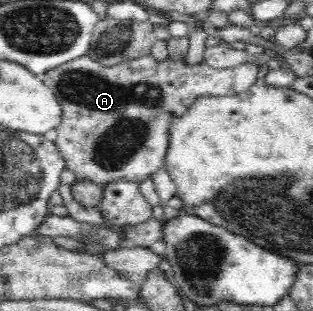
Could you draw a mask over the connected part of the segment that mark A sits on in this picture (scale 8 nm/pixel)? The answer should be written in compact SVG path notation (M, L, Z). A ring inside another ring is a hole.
M88 54L82 55L60 67L47 71L41 78L52 90L61 105L63 116L56 127L58 137L55 141L58 152L66 161L66 168L72 170L78 180L90 180L93 183L110 185L116 180L128 180L142 185L143 181L165 166L166 153L170 145L168 128L200 96L236 95L246 91L261 80L262 70L246 64L234 69L212 69L206 62L188 65L182 60L154 59L144 55L138 59L128 59L112 67L104 67Z

